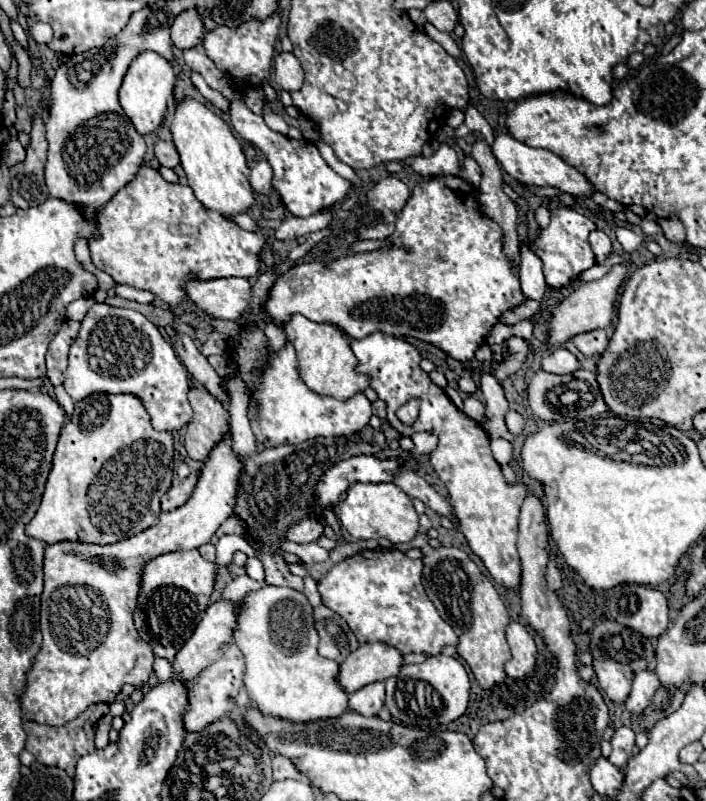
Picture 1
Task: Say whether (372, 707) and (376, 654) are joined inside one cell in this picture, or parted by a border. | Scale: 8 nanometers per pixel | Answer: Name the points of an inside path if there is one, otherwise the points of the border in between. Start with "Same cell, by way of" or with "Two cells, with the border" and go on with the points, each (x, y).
Two cells, with the border (349, 695), (354, 694), (354, 692), (368, 684), (385, 681)

